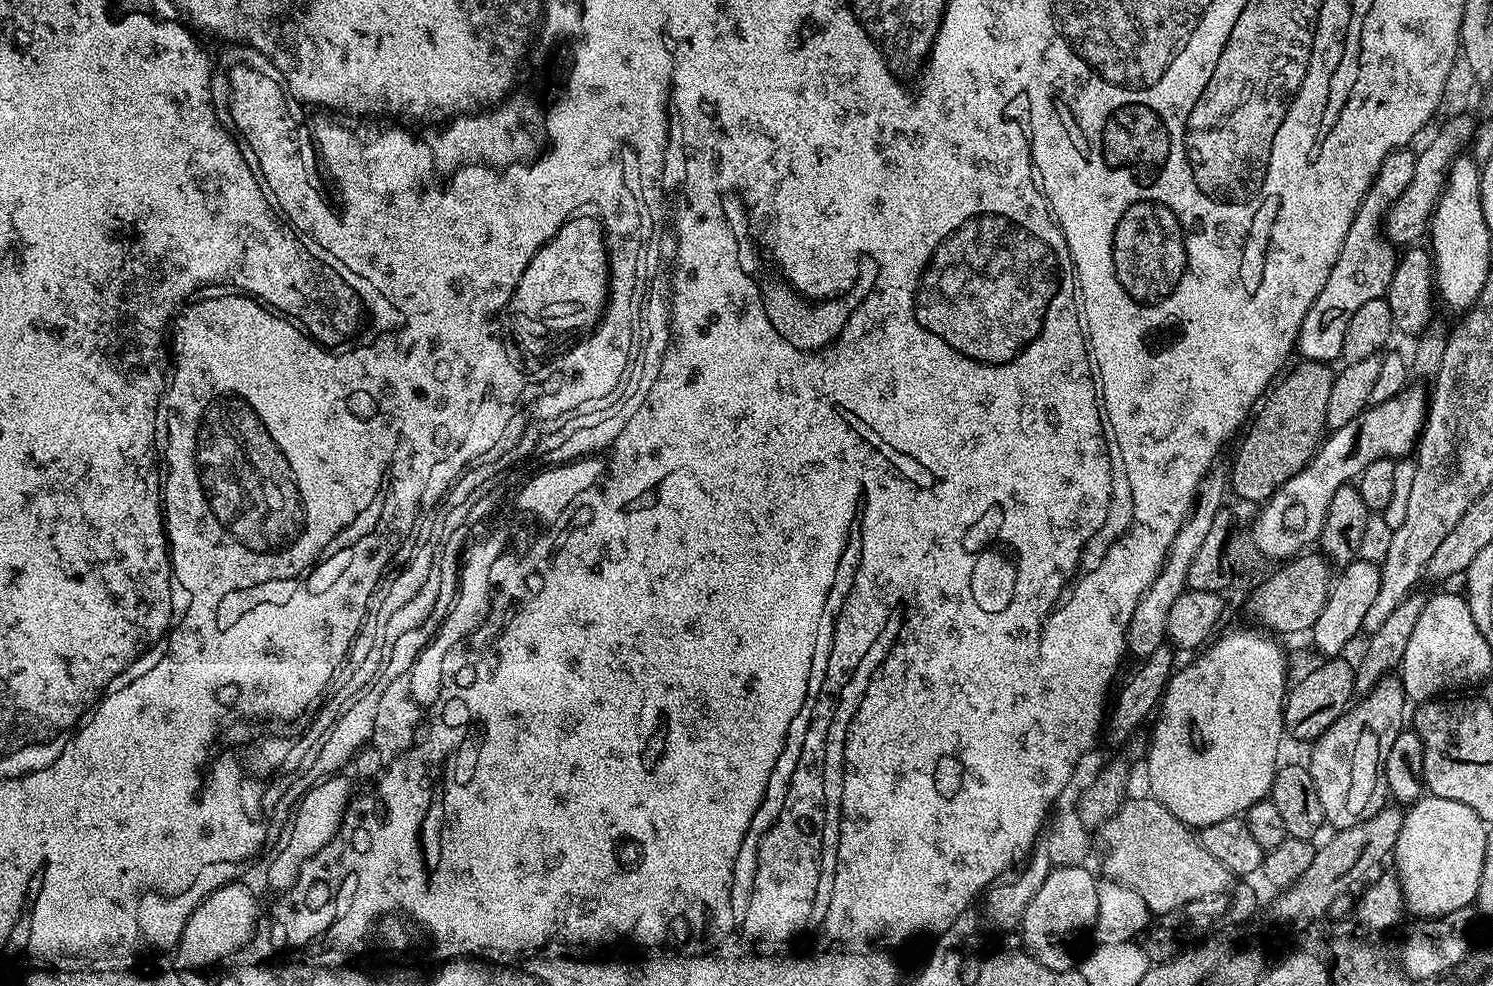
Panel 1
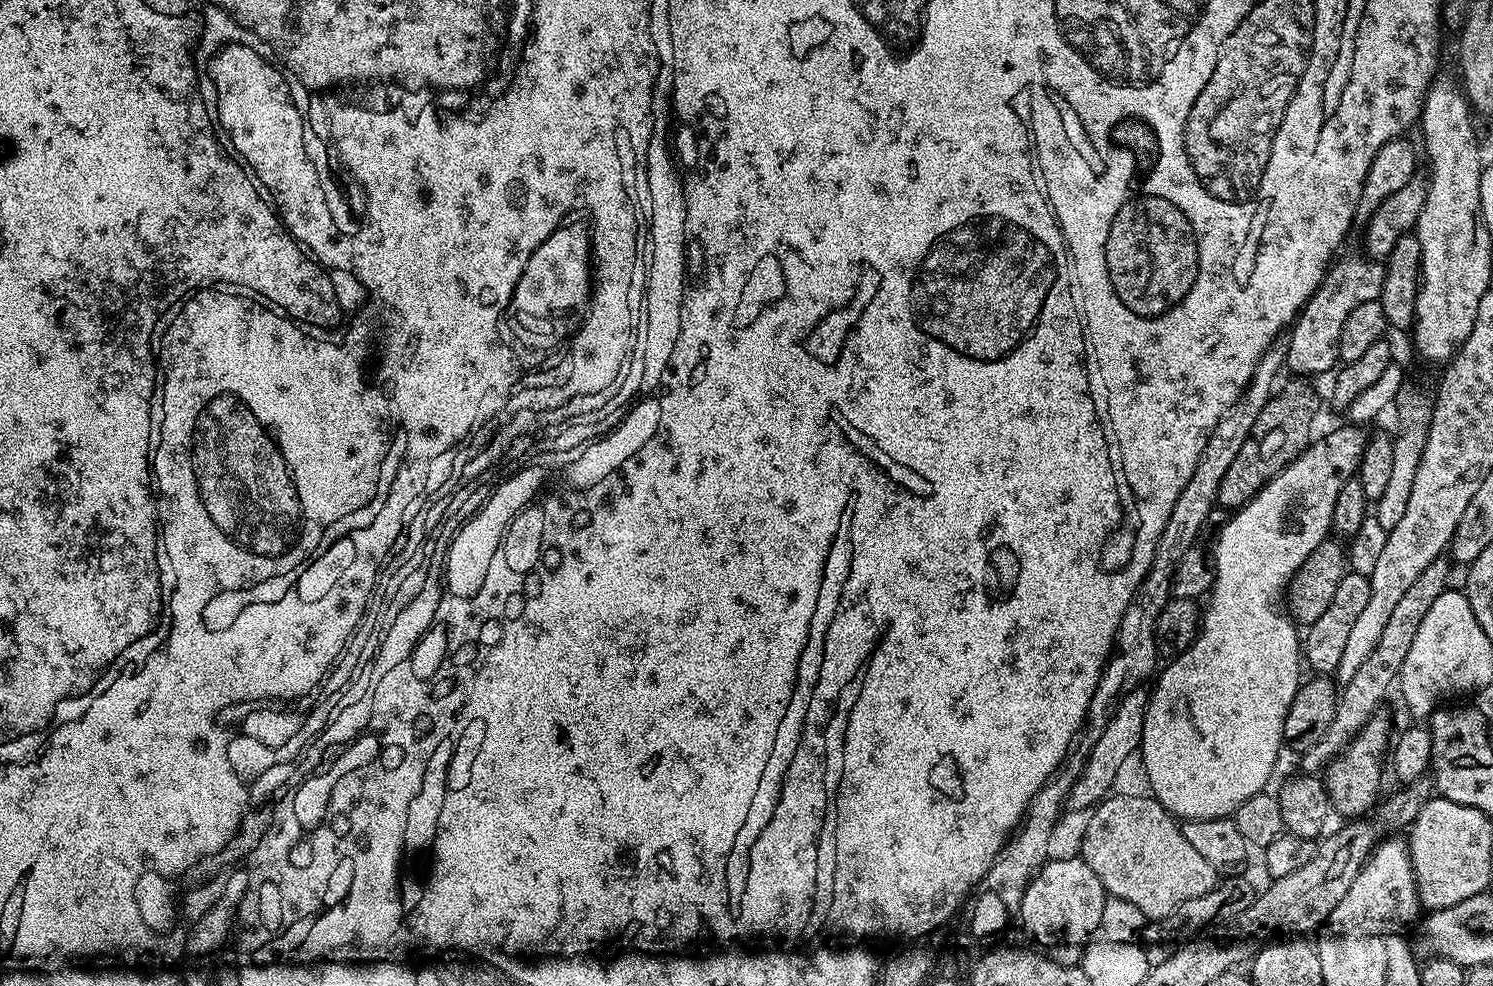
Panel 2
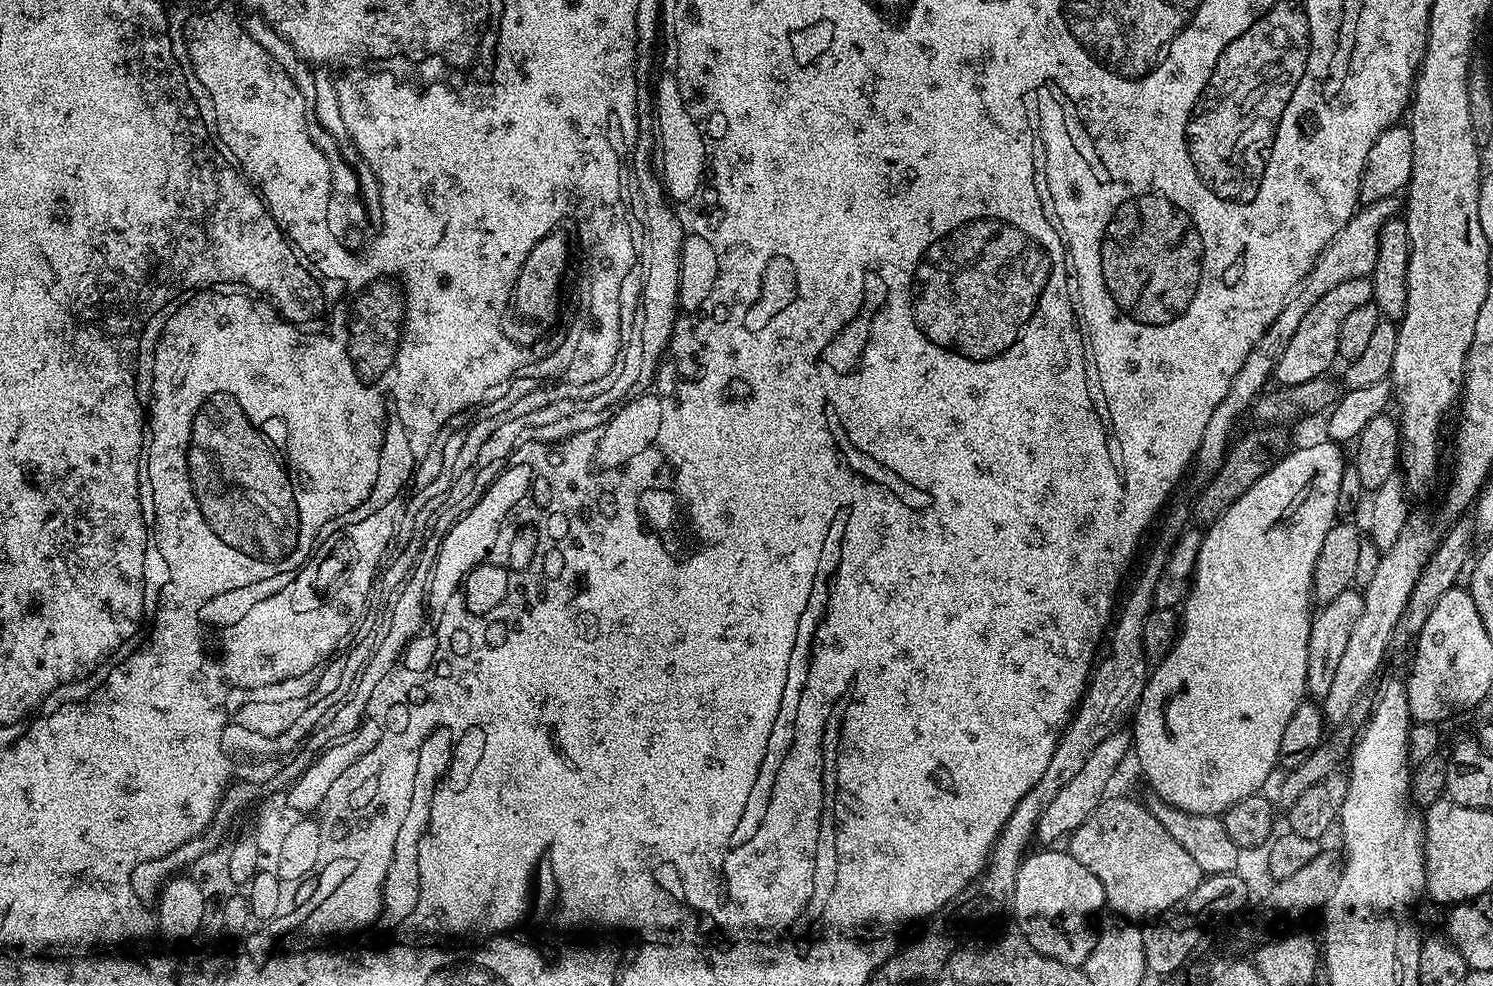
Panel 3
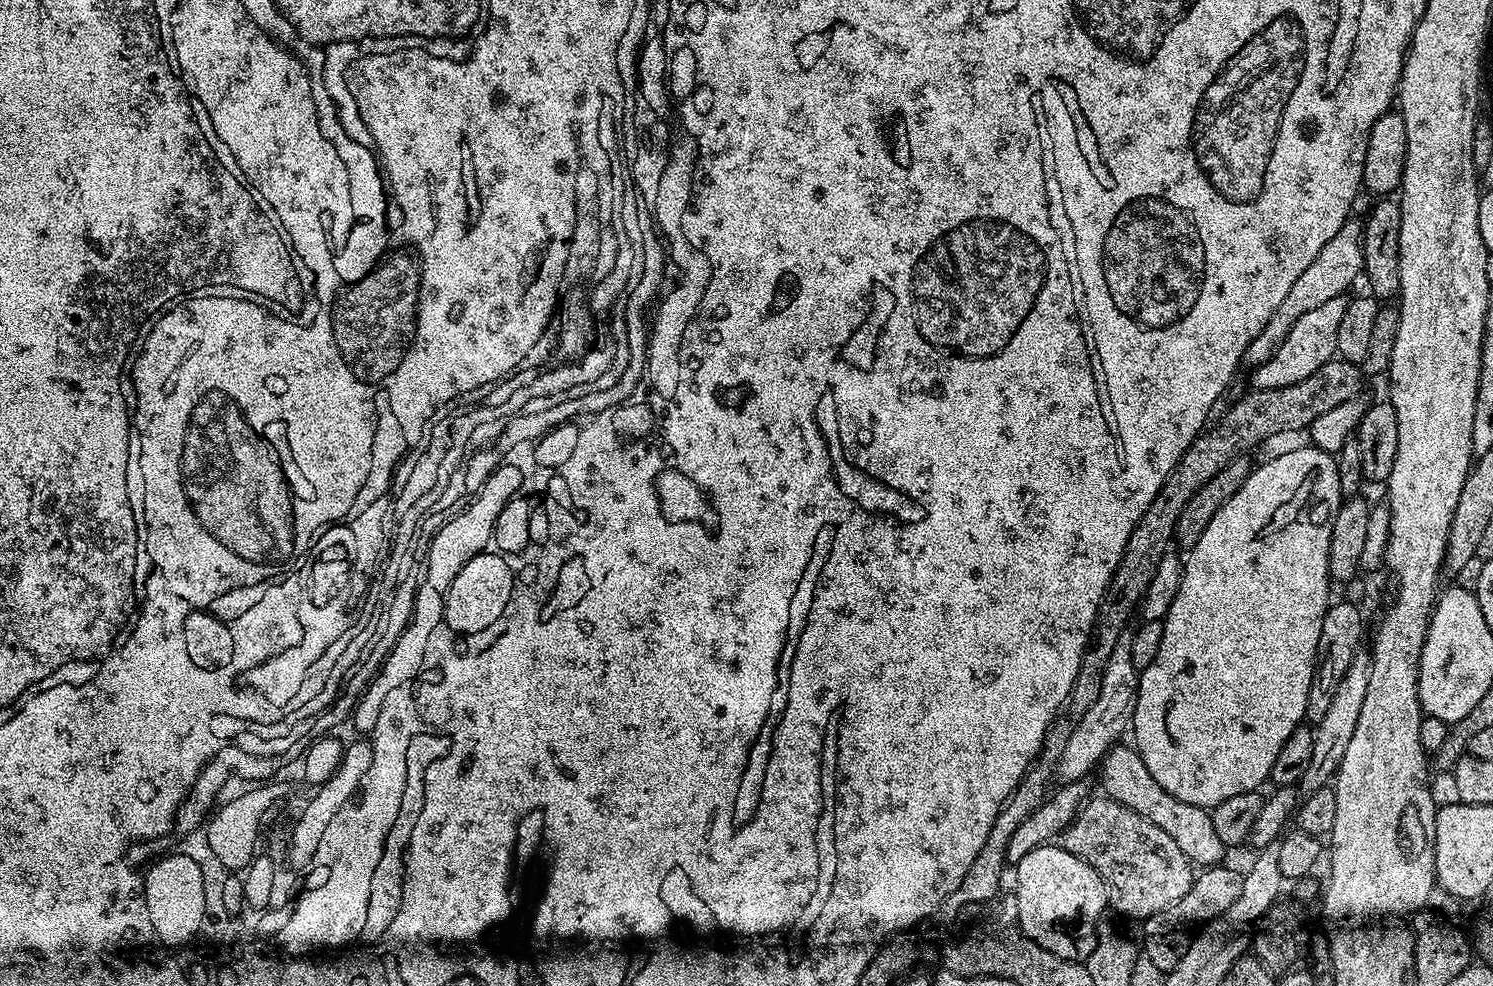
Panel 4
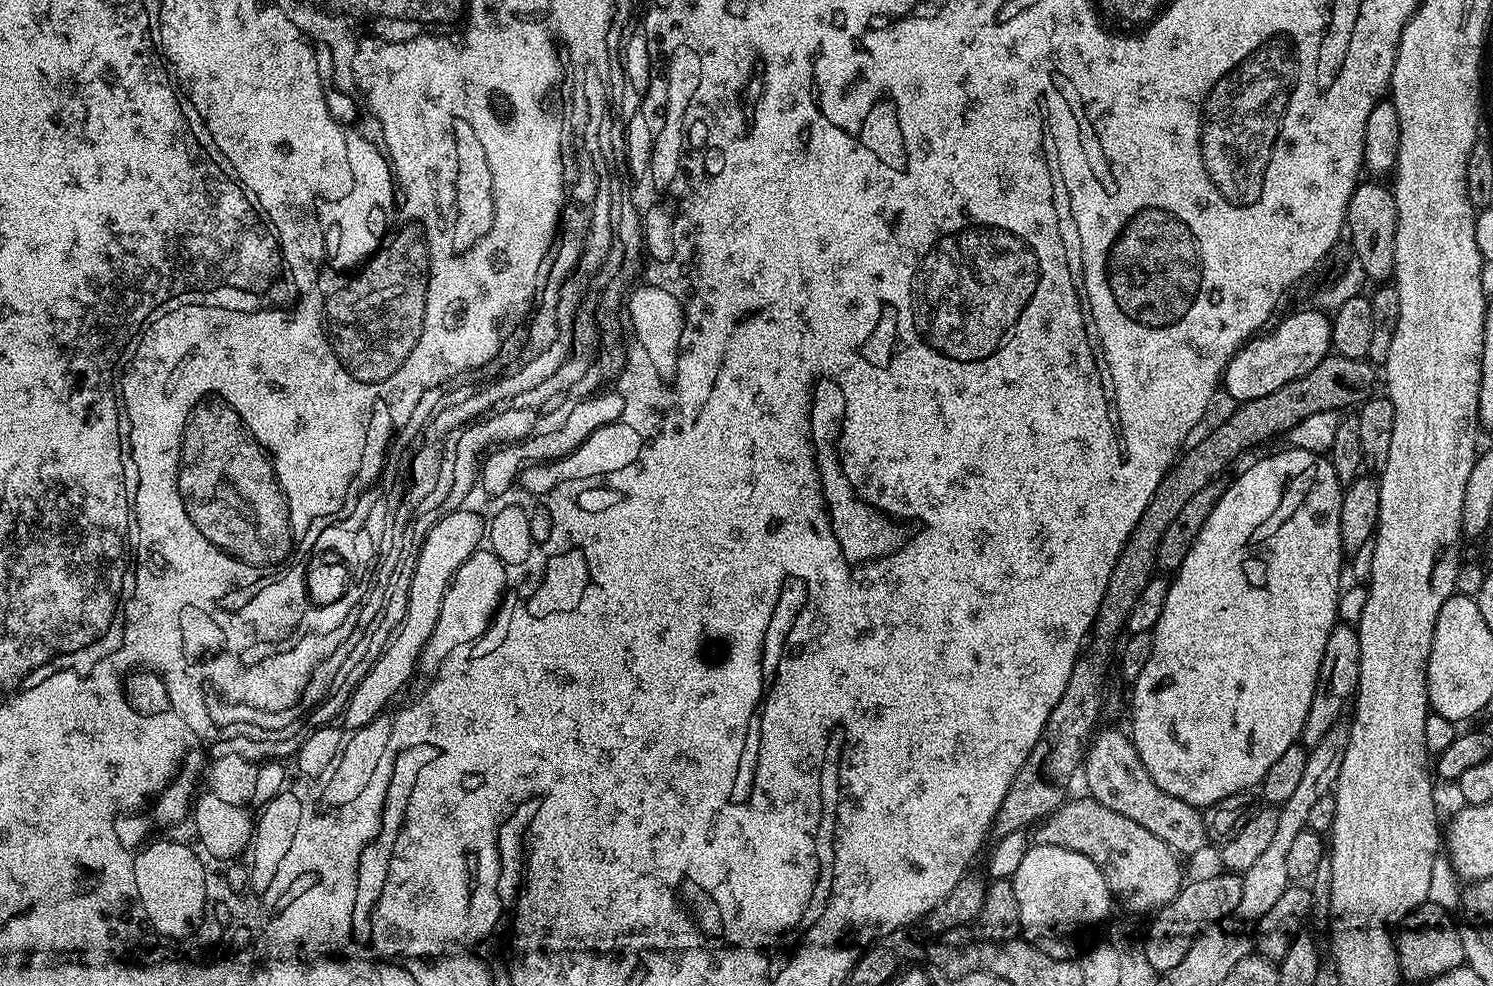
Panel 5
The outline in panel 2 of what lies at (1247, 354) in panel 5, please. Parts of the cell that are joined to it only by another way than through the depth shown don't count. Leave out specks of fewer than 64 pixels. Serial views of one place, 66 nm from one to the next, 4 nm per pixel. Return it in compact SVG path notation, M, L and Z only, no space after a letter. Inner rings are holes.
M1341 255L1329 267L1324 281L1291 325L1286 365L1289 373L1292 371L1292 374L1300 378L1313 378L1319 372L1331 373L1340 360L1338 338L1342 338L1342 326L1346 323L1346 318L1350 318L1350 313L1357 306L1362 306L1362 302L1379 300L1384 281L1384 264L1367 255L1359 255Z

